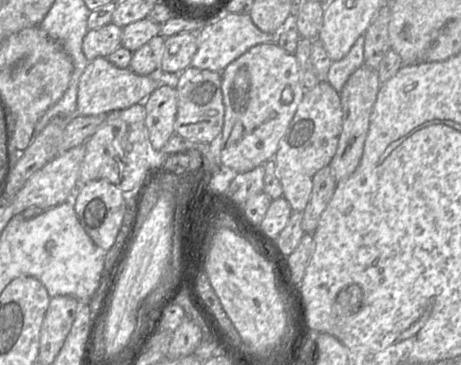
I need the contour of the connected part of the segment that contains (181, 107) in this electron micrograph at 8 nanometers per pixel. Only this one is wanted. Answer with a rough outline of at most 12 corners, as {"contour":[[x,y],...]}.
{"contour":[[221,72],[179,73],[174,132],[212,142],[225,108]]}

